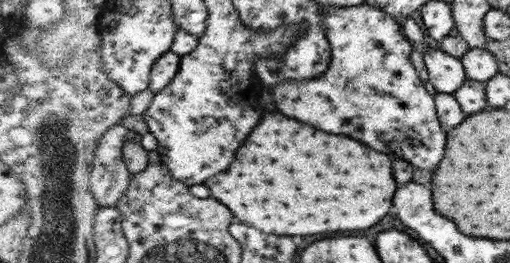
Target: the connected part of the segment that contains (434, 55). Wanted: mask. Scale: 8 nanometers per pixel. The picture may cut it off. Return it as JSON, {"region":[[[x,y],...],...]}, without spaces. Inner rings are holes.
{"region":[[[428,49],[423,52],[423,59],[428,71],[428,81],[438,93],[454,94],[468,79],[463,62],[447,51]]]}

